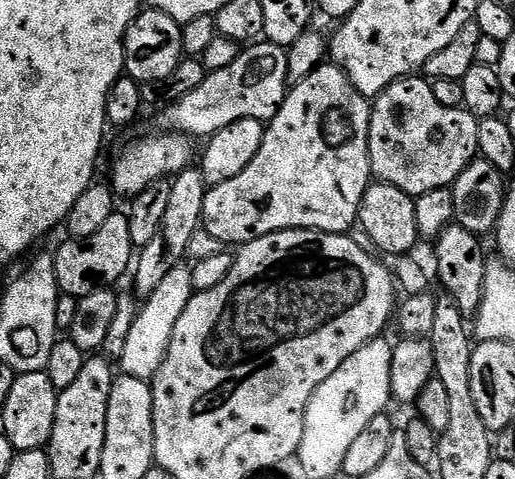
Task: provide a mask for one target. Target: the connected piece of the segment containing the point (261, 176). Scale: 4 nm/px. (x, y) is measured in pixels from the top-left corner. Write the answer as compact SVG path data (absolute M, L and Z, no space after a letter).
M323 63L307 79L296 82L286 92L285 101L279 107L279 111L274 115L265 126L263 135L263 147L259 147L259 155L235 175L235 179L227 179L227 183L219 183L212 186L205 195L205 202L202 207L201 225L204 232L207 231L217 241L222 241L222 246L240 247L259 239L263 235L278 233L284 229L317 229L321 233L340 233L342 235L350 232L349 228L356 226L359 221L361 211L361 200L363 195L369 190L371 184L371 170L369 168L369 119L371 116L370 102L353 86L351 79L345 74L344 68L336 63Z

